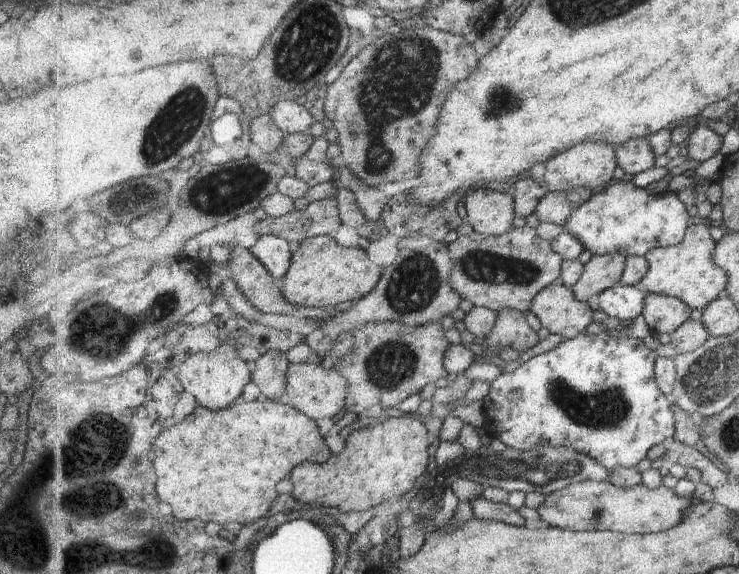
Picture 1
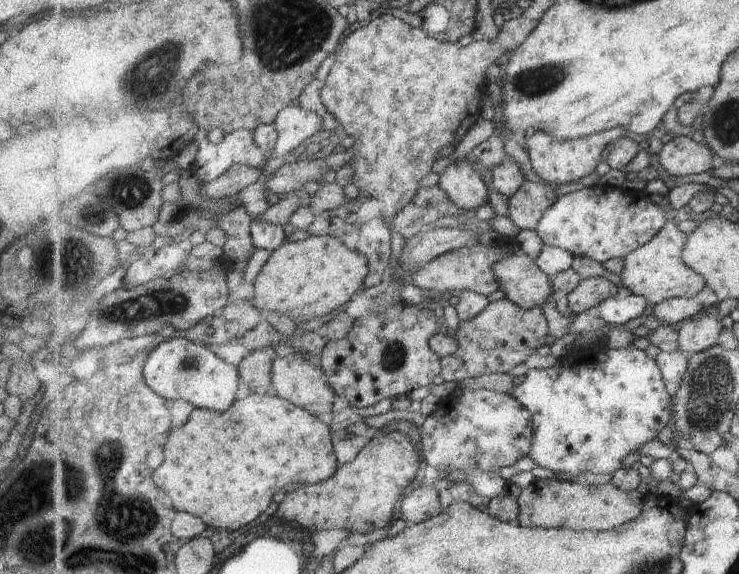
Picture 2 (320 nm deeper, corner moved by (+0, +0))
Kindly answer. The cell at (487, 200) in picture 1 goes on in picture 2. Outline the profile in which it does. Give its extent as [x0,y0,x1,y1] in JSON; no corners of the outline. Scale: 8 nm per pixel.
[437,156,489,210]

